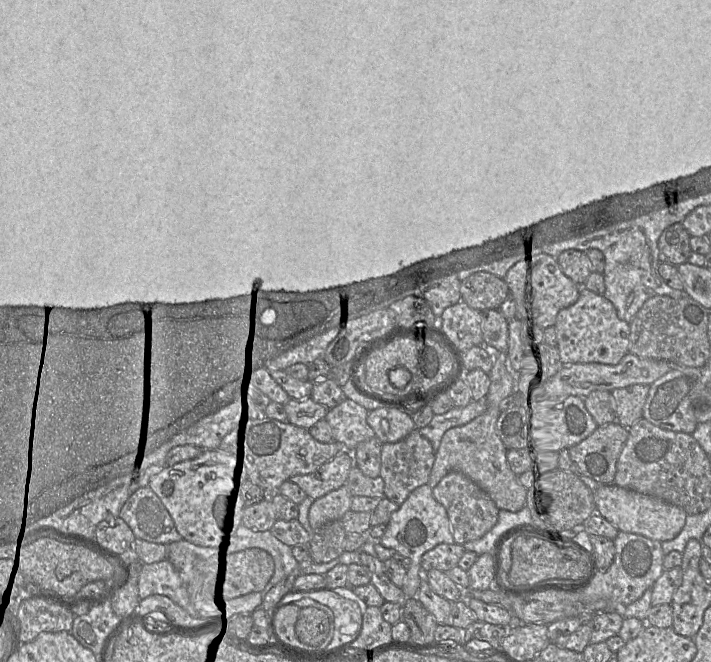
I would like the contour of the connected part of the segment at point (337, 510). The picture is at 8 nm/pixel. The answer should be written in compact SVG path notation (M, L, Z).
M345 484L316 499L309 513L311 528L316 531L325 524L341 520L351 510L353 498Z

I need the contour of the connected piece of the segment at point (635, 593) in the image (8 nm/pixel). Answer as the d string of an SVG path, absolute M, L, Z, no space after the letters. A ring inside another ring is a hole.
M620 531L614 539L615 556L607 570L597 570L587 587L579 591L545 590L524 596L512 596L510 600L510 613L515 621L521 623L540 623L548 625L552 622L567 618L579 618L584 622L601 612L617 611L623 609L642 597L644 592L651 588L654 582L664 571L664 552L661 542L646 538L642 535Z

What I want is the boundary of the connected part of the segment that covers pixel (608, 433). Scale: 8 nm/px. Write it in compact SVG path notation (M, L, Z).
M618 422L598 426L579 444L568 449L581 473L602 484L614 484L617 462L629 430Z

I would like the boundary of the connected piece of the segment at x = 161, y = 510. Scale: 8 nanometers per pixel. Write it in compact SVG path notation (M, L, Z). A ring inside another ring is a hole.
M147 486L139 488L126 500L119 517L137 539L164 545L181 540L169 513Z

